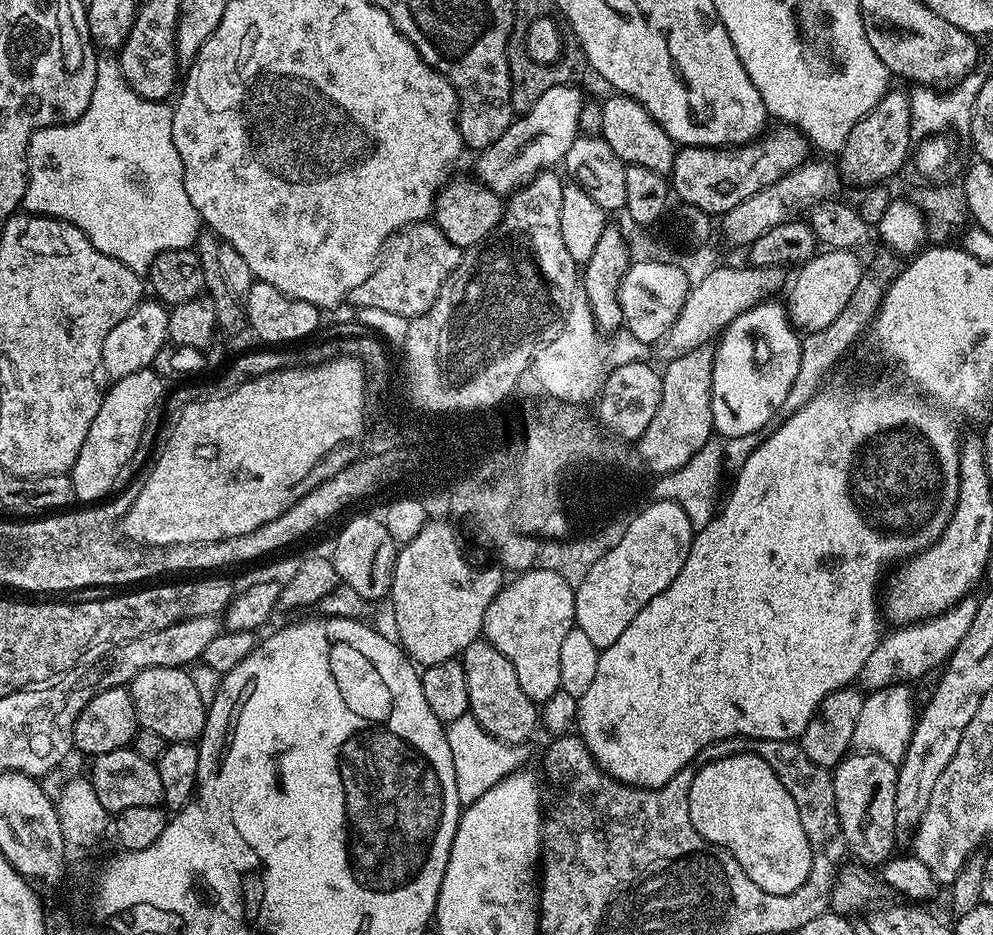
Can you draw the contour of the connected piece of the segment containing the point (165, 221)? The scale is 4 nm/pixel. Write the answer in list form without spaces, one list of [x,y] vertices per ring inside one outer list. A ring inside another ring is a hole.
[[[115,63],[108,64],[105,68],[97,67],[94,76],[90,106],[86,106],[86,110],[78,119],[73,120],[71,124],[53,124],[52,127],[42,128],[32,135],[32,140],[28,144],[28,189],[24,195],[23,207],[29,213],[55,216],[57,220],[65,220],[74,226],[78,226],[78,230],[82,230],[82,234],[86,234],[88,241],[98,250],[102,250],[102,254],[106,254],[110,258],[118,258],[118,262],[122,262],[130,270],[144,274],[147,273],[148,268],[152,265],[152,259],[158,253],[165,252],[170,248],[192,248],[195,245],[198,235],[198,227],[196,228],[198,213],[190,202],[188,191],[184,185],[184,164],[181,162],[176,149],[177,141],[174,139],[174,121],[171,111],[167,107],[164,109],[163,103],[145,100],[140,93],[134,91],[124,81],[124,77],[120,75]],[[136,171],[140,171],[144,175],[144,188],[132,177],[132,172]]]

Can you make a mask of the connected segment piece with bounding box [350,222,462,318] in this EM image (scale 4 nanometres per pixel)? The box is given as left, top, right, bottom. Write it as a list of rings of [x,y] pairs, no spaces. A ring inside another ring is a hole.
[[[417,222],[408,225],[407,228],[395,233],[389,239],[386,248],[386,255],[381,257],[373,267],[372,272],[366,278],[366,282],[362,282],[362,286],[358,286],[350,294],[350,300],[353,300],[357,309],[374,307],[407,318],[420,316],[426,313],[435,302],[440,288],[453,275],[455,269],[460,265],[462,257],[461,249],[452,244],[450,238],[446,238],[446,234],[442,234],[442,230],[432,222]]]

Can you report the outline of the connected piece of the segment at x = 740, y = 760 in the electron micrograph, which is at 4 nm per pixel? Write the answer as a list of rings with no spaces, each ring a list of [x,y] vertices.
[[[748,752],[741,756],[724,756],[721,760],[710,761],[705,768],[696,768],[696,777],[690,786],[690,818],[698,834],[737,860],[742,870],[762,886],[762,890],[770,894],[793,892],[809,881],[814,849],[803,833],[798,806],[787,786],[762,757]]]

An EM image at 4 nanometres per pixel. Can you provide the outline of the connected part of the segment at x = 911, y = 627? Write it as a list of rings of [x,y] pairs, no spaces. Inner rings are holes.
[[[964,598],[946,612],[897,627],[894,630],[897,632],[892,634],[887,633],[863,662],[858,677],[859,683],[862,682],[869,691],[879,691],[881,688],[891,687],[895,682],[904,682],[915,669],[922,670],[940,659],[943,661],[950,657],[966,630],[970,630],[970,622],[976,613],[977,601],[970,599]]]

